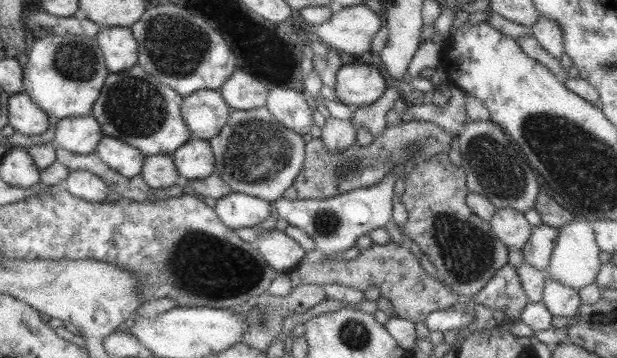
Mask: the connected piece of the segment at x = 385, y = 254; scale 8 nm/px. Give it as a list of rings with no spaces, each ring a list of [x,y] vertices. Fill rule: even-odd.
[[[396,238],[387,244],[372,243],[368,248],[360,249],[358,254],[348,260],[334,260],[319,256],[315,251],[307,252],[305,257],[287,273],[291,288],[301,284],[338,283],[360,293],[376,286],[379,296],[387,298],[392,303],[398,317],[416,322],[423,322],[430,312],[446,309],[458,301],[464,301],[442,281],[436,281],[435,277],[425,273],[418,260],[399,245]]]

